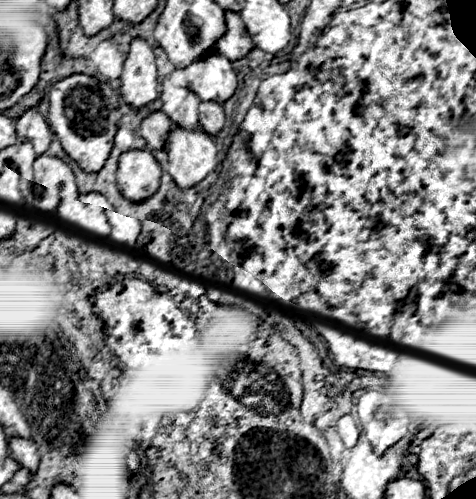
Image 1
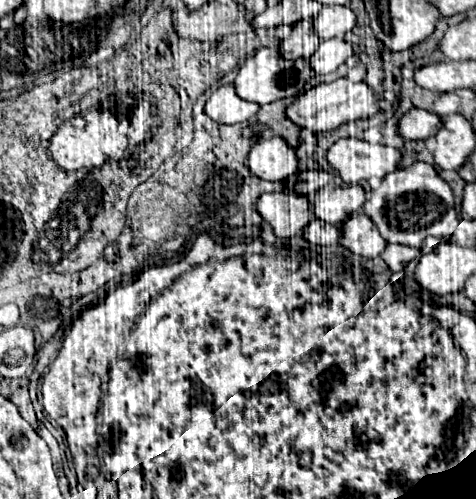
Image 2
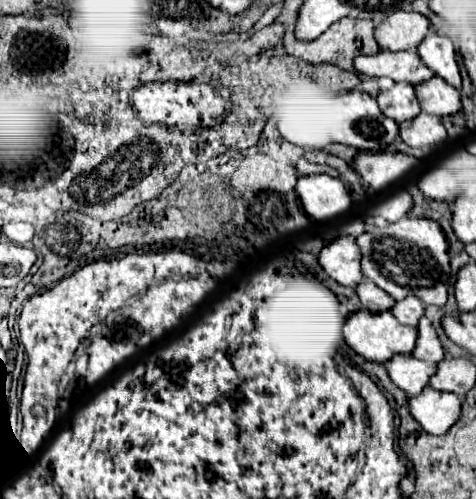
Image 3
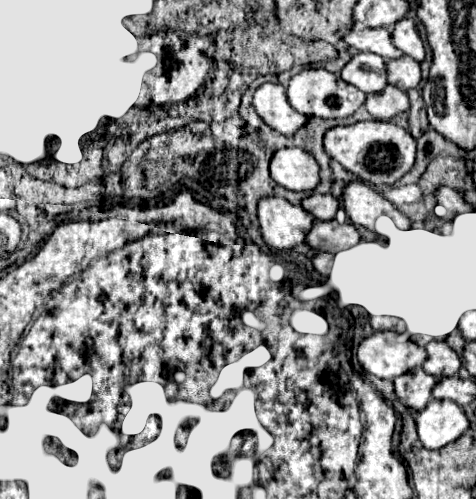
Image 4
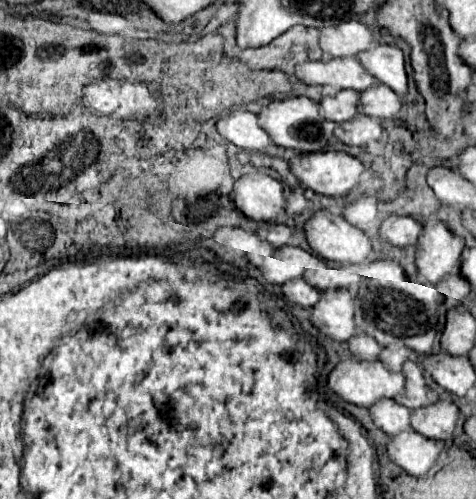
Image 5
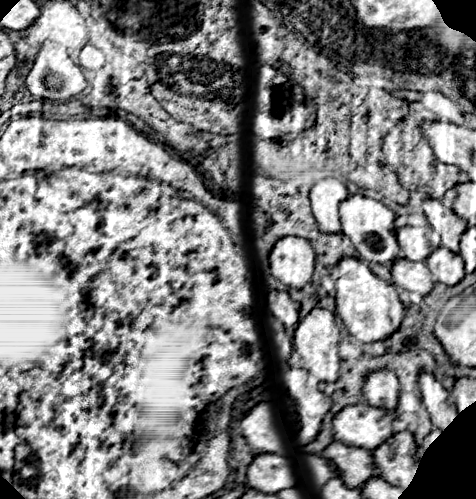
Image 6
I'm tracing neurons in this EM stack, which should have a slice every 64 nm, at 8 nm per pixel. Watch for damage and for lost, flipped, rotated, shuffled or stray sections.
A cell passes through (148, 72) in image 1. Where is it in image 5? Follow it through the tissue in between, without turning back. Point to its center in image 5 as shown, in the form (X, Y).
(332, 237)

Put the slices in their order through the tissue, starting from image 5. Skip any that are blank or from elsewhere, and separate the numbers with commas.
5, 3, 2, 6, 4, 1

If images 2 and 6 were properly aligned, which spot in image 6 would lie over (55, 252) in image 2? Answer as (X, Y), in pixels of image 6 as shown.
(170, 75)

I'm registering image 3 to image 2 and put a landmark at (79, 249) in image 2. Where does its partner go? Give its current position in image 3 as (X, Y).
(118, 202)

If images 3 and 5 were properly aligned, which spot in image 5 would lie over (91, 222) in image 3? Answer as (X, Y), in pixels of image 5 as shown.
(66, 221)

